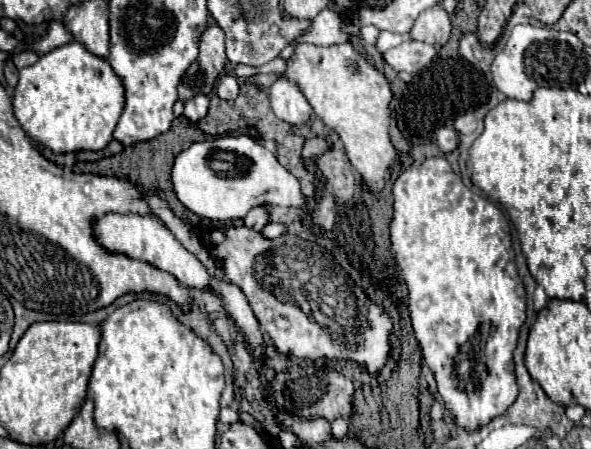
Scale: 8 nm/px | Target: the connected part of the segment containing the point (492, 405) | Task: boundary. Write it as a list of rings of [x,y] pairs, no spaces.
[[[430,157],[402,171],[394,181],[392,195],[394,219],[390,223],[390,239],[410,293],[408,309],[416,341],[454,423],[466,431],[478,431],[494,417],[504,415],[518,395],[516,375],[508,365],[514,357],[520,327],[526,321],[526,291],[516,263],[512,263],[510,225],[504,213],[486,197],[472,193],[442,157]]]

